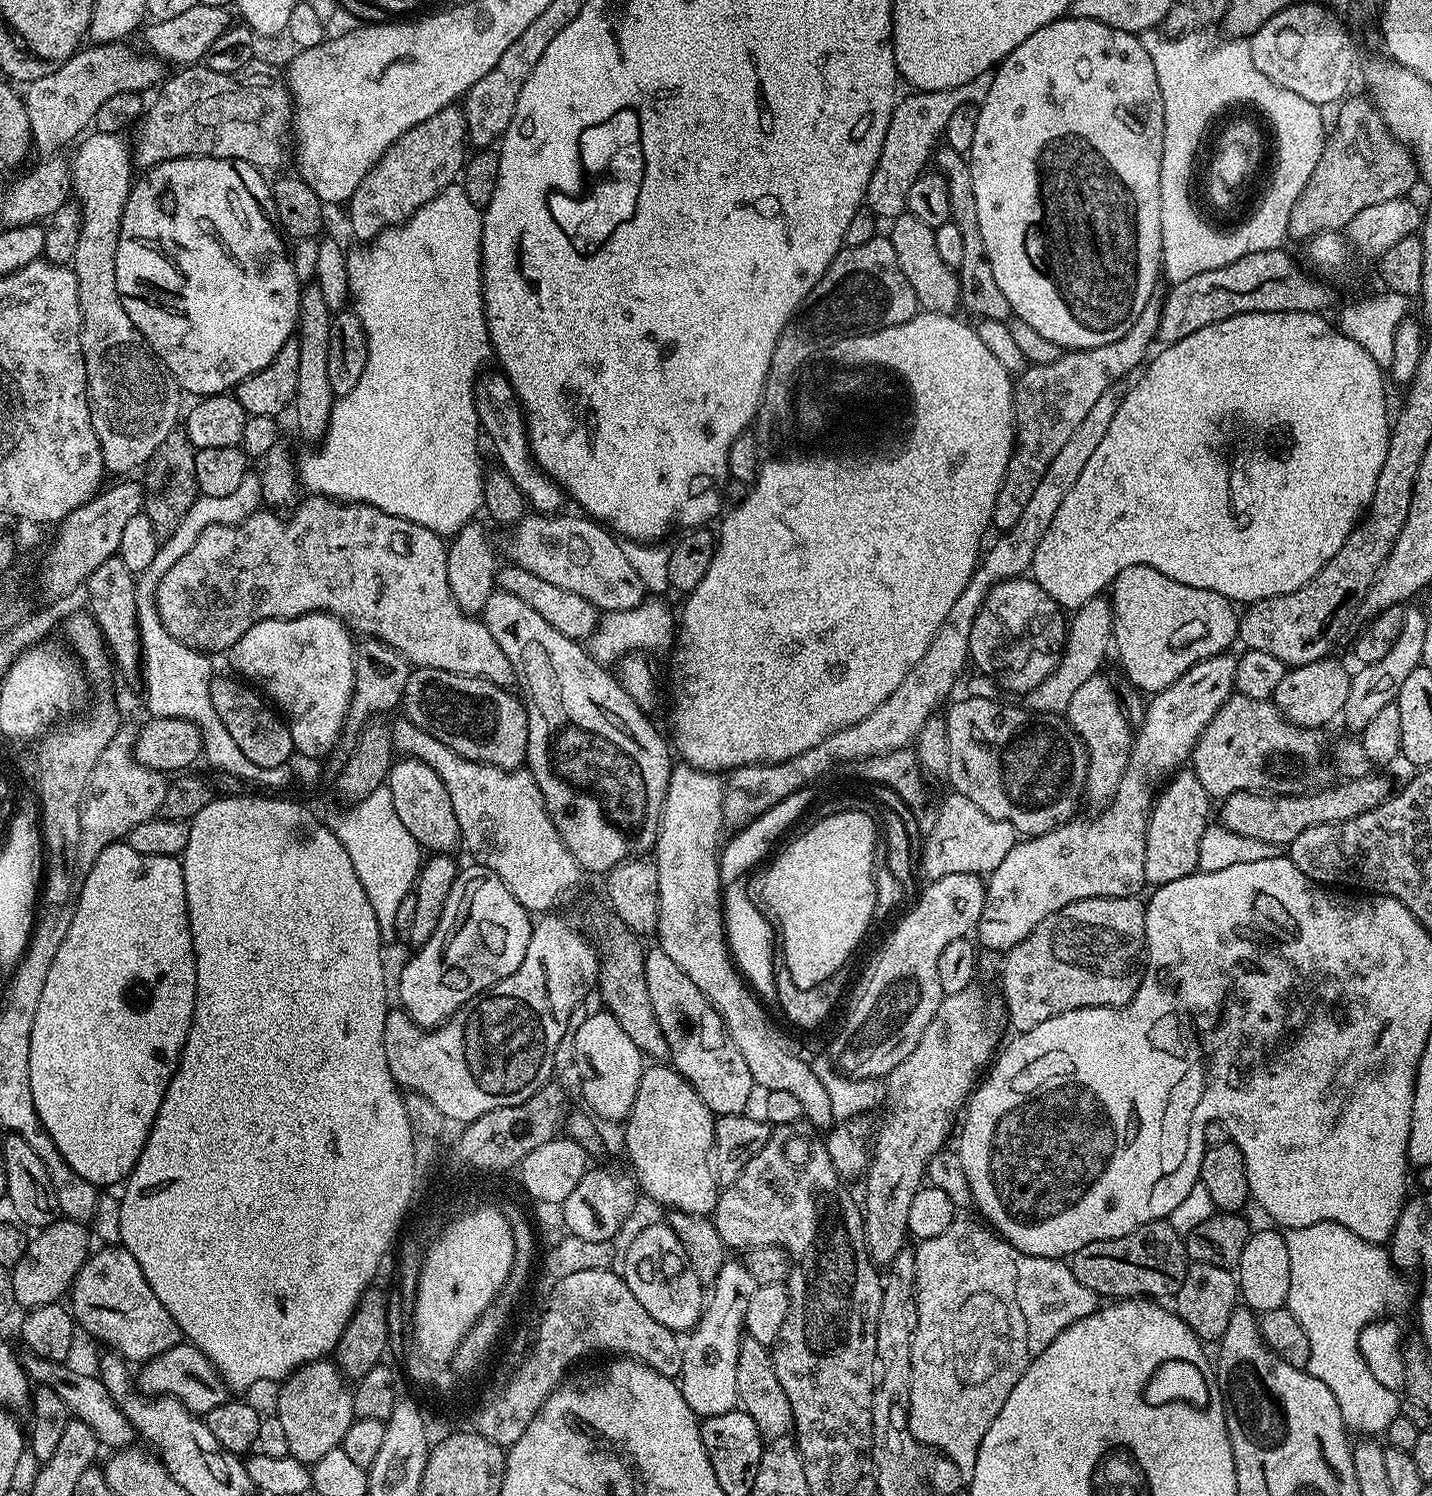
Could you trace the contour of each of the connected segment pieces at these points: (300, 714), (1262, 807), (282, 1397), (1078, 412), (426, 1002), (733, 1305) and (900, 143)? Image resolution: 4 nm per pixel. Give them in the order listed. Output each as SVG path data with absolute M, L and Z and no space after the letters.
M311 612L289 620L263 620L250 626L250 630L246 630L246 634L234 642L230 649L231 656L233 670L241 672L236 674L259 689L282 713L296 751L324 758L339 742L340 731L346 728L348 707L352 701L354 636L337 616L330 616L326 612Z
M1369 774L1353 780L1344 778L1331 788L1325 786L1315 792L1302 796L1270 796L1266 792L1235 792L1219 801L1220 816L1225 828L1232 829L1240 836L1254 838L1258 842L1287 846L1302 834L1302 830L1310 830L1310 826L1333 824L1354 818L1358 814L1366 814L1366 810L1374 810L1387 800L1394 791L1394 785L1384 776Z
M331 1359L311 1360L297 1368L279 1385L274 1414L286 1433L288 1455L298 1462L314 1465L318 1458L330 1454L330 1450L341 1447L353 1422L352 1388L343 1372Z
M1153 294L1142 309L1142 314L1138 314L1138 322L1134 322L1134 326L1130 326L1130 330L1126 330L1118 342L1097 348L1068 350L1054 362L1033 364L1019 373L1014 384L1014 447L1008 469L1002 478L1002 486L998 490L998 498L994 502L992 524L995 527L1006 530L1018 522L1042 474L1046 474L1058 450L1062 450L1070 434L1074 434L1082 418L1086 418L1086 413L1094 407L1094 402L1098 402L1098 397L1106 394L1112 384L1121 383L1125 379L1123 376L1136 367L1139 369L1149 359L1148 347L1157 343L1163 305L1164 296Z
M475 862L469 863L469 865L469 868L461 867L457 871L456 881L450 890L450 898L446 898L446 910L442 910L442 918L438 918L438 930L434 930L434 934L430 934L428 941L415 949L416 953L405 962L404 969L400 972L399 1007L408 1013L408 1017L419 1028L429 1030L439 1028L464 1004L475 1000L477 996L487 992L489 988L493 988L498 982L502 982L502 978L514 974L514 970L518 970L518 966L522 966L522 958L526 958L526 946L530 946L530 934L534 923L530 913L520 905L518 898L514 898L514 894L510 894L510 890L506 890L506 882L502 882L502 878L498 878L498 874L494 874L494 870Z
M725 1259L722 1270L700 1313L700 1320L691 1329L683 1345L684 1357L678 1377L682 1398L698 1418L707 1418L737 1411L738 1398L738 1350L744 1332L746 1302L754 1294L757 1282L750 1274L743 1259Z
M995 69L984 70L973 81L950 90L930 90L929 92L913 91L899 101L892 109L890 126L886 126L886 138L882 142L882 150L878 154L878 162L874 166L874 174L870 174L870 186L866 197L866 206L877 218L895 218L903 214L910 198L910 186L923 176L941 143L946 122L963 104L979 106L990 94L991 83L994 82Z

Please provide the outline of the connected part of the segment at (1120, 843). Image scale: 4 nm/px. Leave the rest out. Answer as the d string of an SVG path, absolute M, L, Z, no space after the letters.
M1235 655L1211 656L1186 670L1182 678L1166 686L1166 690L1155 693L1149 699L1152 701L1147 701L1143 717L1134 732L1126 774L1122 774L1122 782L1118 782L1118 790L1112 795L1112 799L1097 811L1100 813L1089 820L1072 818L1067 824L1052 828L1041 836L1021 839L1010 850L1010 854L1006 854L1006 859L987 877L984 909L974 929L975 935L980 935L981 945L984 943L988 950L996 954L1007 953L1009 948L1018 946L1018 942L1025 940L1034 930L1034 926L1038 926L1038 922L1046 922L1050 914L1074 902L1103 896L1135 897L1136 891L1142 886L1145 887L1146 826L1148 816L1152 813L1154 793L1158 786L1163 785L1189 763L1200 735L1206 730L1214 714L1218 714L1218 710L1228 701L1229 696L1233 695L1235 678Z

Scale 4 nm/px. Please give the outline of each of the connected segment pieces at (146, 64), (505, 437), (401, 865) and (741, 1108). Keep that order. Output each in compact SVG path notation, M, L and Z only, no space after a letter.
M122 46L91 47L81 47L69 60L60 64L54 74L46 74L46 78L38 78L27 85L24 105L30 118L32 142L37 153L56 154L64 150L60 148L68 143L71 145L85 131L83 128L95 121L98 106L102 106L102 102L109 100L113 94L144 94L151 84L156 86L161 83L162 64L155 56L143 54L125 57Z
M493 370L490 374L483 373L477 379L475 409L478 411L481 431L485 439L490 440L496 452L499 467L510 474L514 484L522 490L529 507L539 515L553 515L561 511L566 494L562 487L552 477L546 475L533 459L528 440L527 419L512 384L502 372Z
M388 787L375 788L365 800L355 805L354 812L356 820L331 821L330 827L342 846L346 846L350 862L354 862L354 874L358 874L358 882L362 882L366 898L370 898L374 918L378 918L381 941L395 941L394 918L398 915L402 898L413 895L416 877L420 874L422 849L414 834L410 834L410 830L406 830L398 819L398 813L394 811L394 798L390 798Z
M659 946L645 951L644 973L654 1018L658 1018L658 1026L662 1026L662 1034L666 1034L670 1046L671 1067L691 1082L698 1098L702 1098L716 1116L747 1113L754 1093L750 1066L746 1066L746 1058L742 1058L738 1046L734 1046L712 1003Z

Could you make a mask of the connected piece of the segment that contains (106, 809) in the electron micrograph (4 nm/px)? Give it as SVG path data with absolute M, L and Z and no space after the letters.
M121 723L114 738L110 738L110 746L106 746L98 762L94 762L88 791L84 793L84 805L80 807L82 838L78 842L76 862L81 869L92 868L94 862L98 862L98 854L102 854L106 846L123 841L134 826L157 819L166 798L169 777L137 762L134 755L137 735L137 725Z

